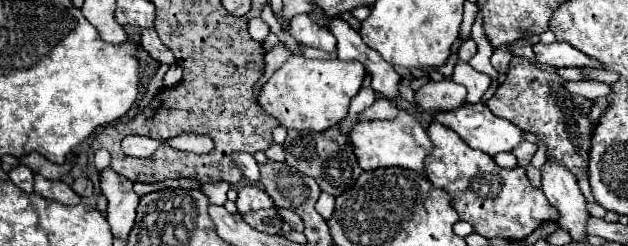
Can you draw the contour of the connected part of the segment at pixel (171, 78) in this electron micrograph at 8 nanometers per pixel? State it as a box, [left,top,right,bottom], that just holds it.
[163,64,183,86]

